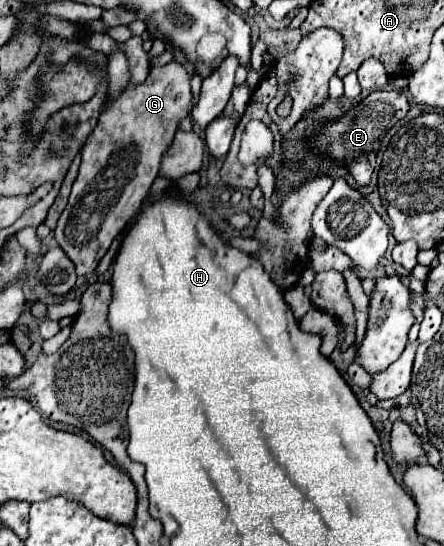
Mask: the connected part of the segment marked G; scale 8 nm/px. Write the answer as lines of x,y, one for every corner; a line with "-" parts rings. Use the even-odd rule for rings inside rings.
171,61
165,67
151,67
145,83
127,87
125,93
117,101
113,101
107,111
101,113
95,131
89,135
81,151
83,163
73,183
69,203
61,213
59,223
53,231
59,247
65,251
65,255
69,255
69,259
73,259
73,263
77,263
79,277
93,273
97,269
101,257
109,251
113,239
123,231
127,221
139,211
141,201
149,195
149,187
159,173
161,157
169,149
169,143
173,141
177,123
183,117
187,117
191,109
193,109
193,95
187,71
183,65

